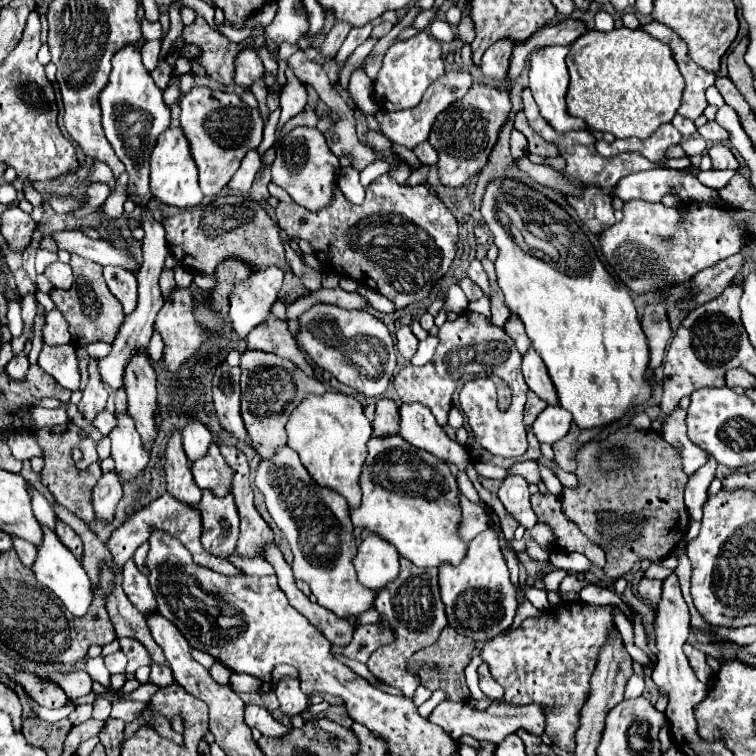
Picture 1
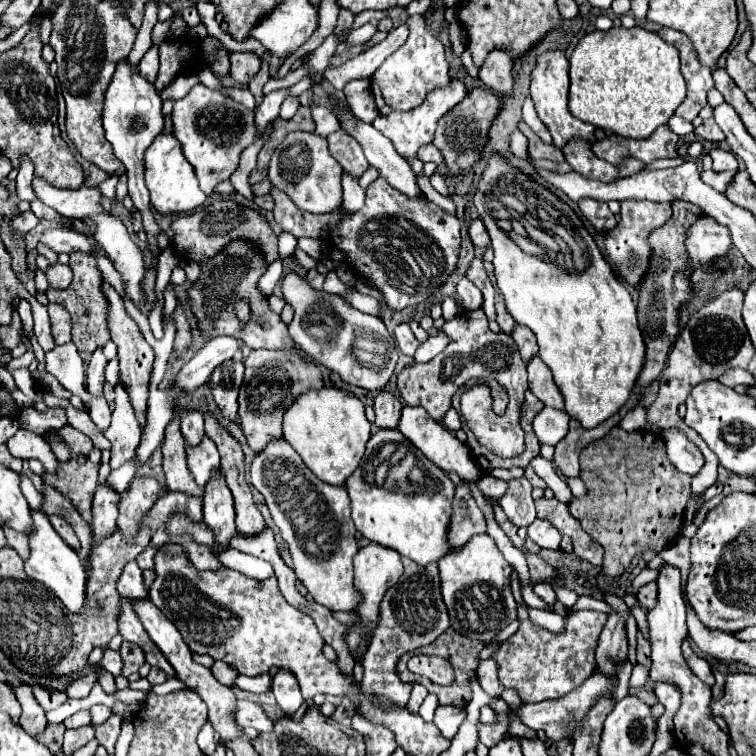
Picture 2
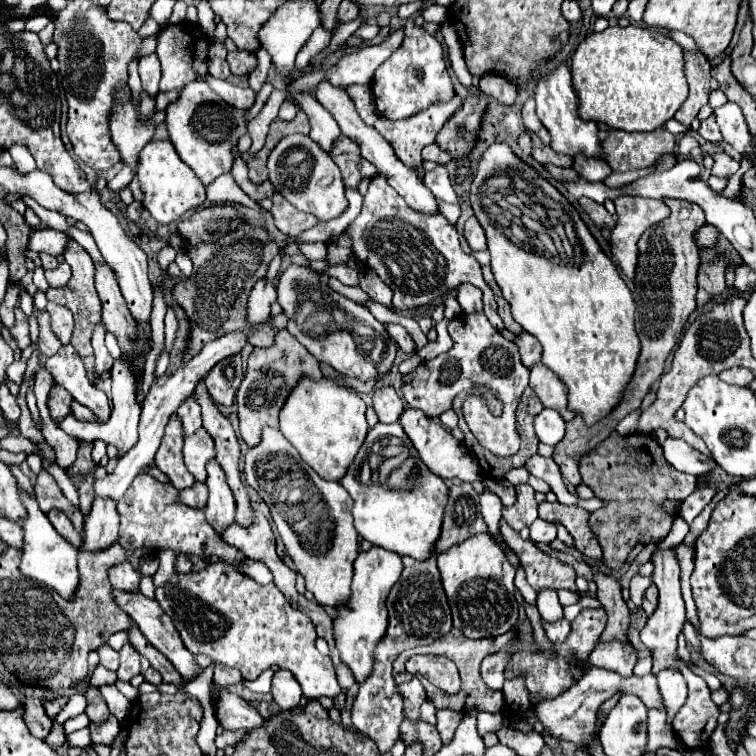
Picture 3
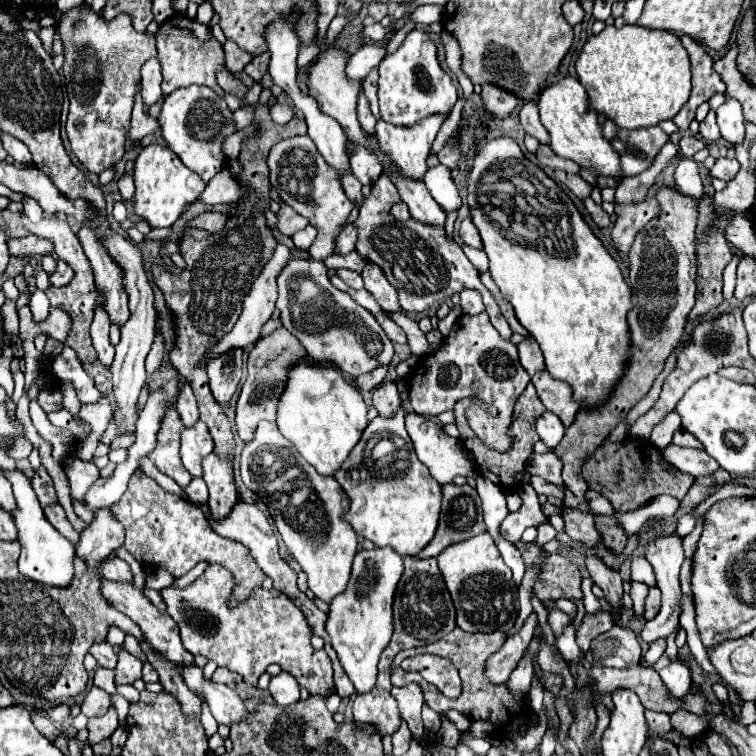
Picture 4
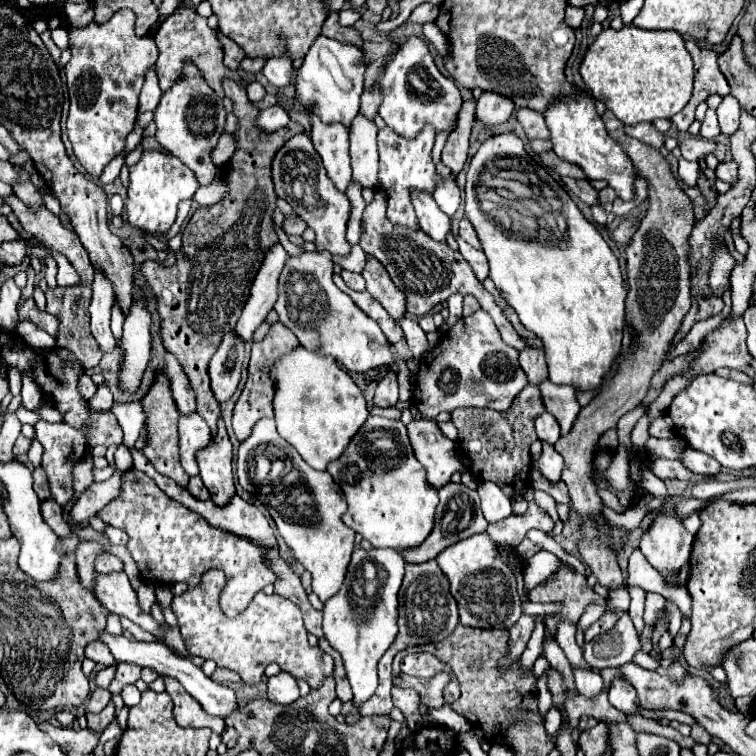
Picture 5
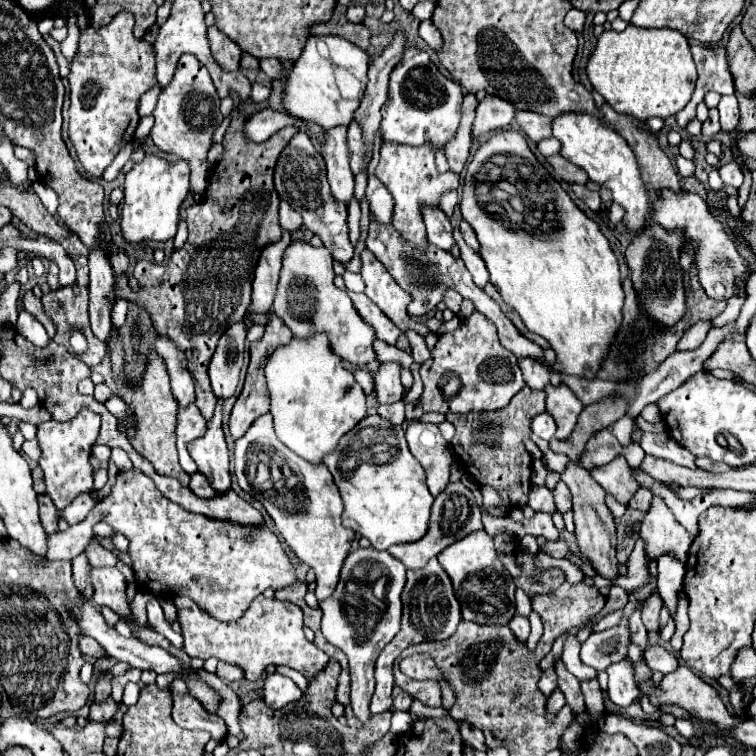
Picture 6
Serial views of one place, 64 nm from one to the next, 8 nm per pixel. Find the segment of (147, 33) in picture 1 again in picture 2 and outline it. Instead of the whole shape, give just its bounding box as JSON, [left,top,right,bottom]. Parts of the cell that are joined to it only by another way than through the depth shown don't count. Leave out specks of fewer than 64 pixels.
[151,11,181,44]

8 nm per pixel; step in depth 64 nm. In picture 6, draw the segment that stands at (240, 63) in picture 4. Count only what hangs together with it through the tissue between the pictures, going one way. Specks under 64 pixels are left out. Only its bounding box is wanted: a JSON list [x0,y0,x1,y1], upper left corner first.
[208,26,242,70]

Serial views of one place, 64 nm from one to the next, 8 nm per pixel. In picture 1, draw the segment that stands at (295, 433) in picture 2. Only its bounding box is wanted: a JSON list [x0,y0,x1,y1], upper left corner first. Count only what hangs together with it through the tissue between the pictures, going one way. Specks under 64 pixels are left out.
[286,392,372,510]

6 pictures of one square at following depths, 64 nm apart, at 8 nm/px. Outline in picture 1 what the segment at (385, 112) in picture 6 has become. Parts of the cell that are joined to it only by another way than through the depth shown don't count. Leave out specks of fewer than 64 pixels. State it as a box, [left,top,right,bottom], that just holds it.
[374,8,446,112]

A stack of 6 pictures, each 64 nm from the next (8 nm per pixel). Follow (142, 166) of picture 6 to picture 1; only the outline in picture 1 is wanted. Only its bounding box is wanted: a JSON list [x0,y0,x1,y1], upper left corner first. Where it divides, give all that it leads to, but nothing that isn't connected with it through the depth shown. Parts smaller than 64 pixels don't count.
[150,128,204,208]

